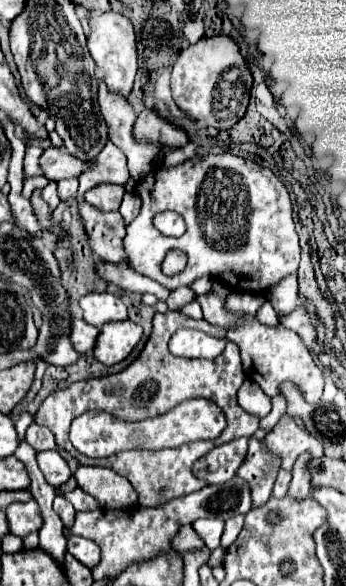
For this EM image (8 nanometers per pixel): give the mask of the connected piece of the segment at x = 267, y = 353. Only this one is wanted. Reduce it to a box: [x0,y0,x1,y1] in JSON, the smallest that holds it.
[196,279,324,401]

